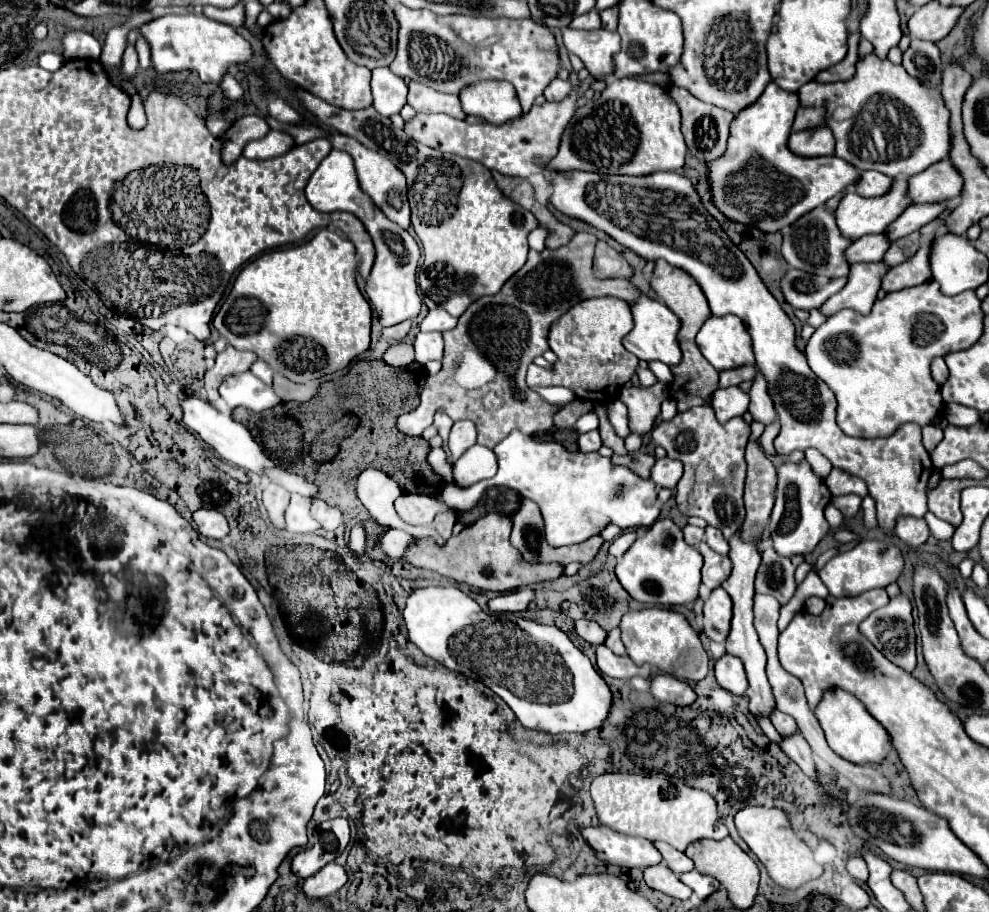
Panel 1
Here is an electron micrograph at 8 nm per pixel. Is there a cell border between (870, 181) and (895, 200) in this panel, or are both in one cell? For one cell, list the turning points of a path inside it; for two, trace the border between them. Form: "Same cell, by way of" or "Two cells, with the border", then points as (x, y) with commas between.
Two cells, with the border (853, 190), (857, 194), (860, 194), (864, 197), (885, 196), (885, 194), (888, 194), (891, 191), (894, 179)

